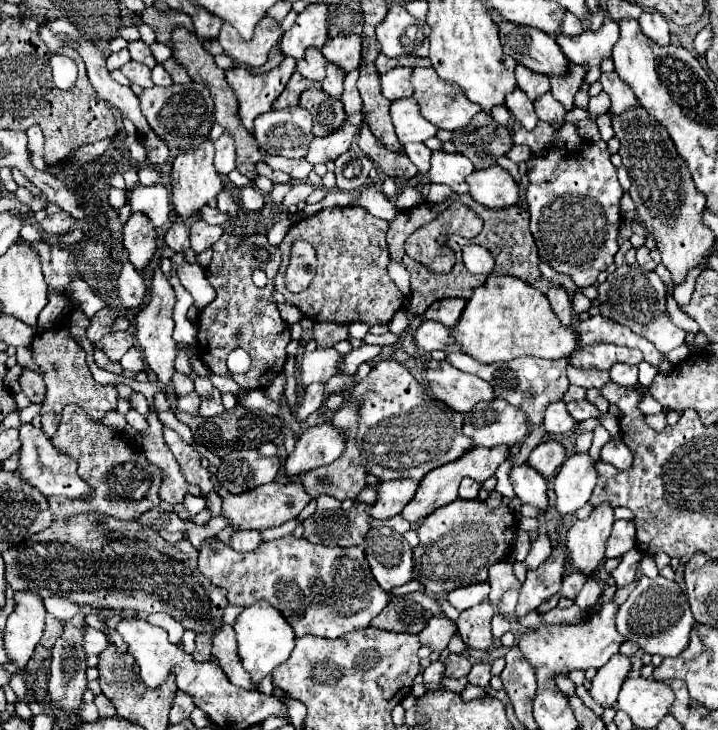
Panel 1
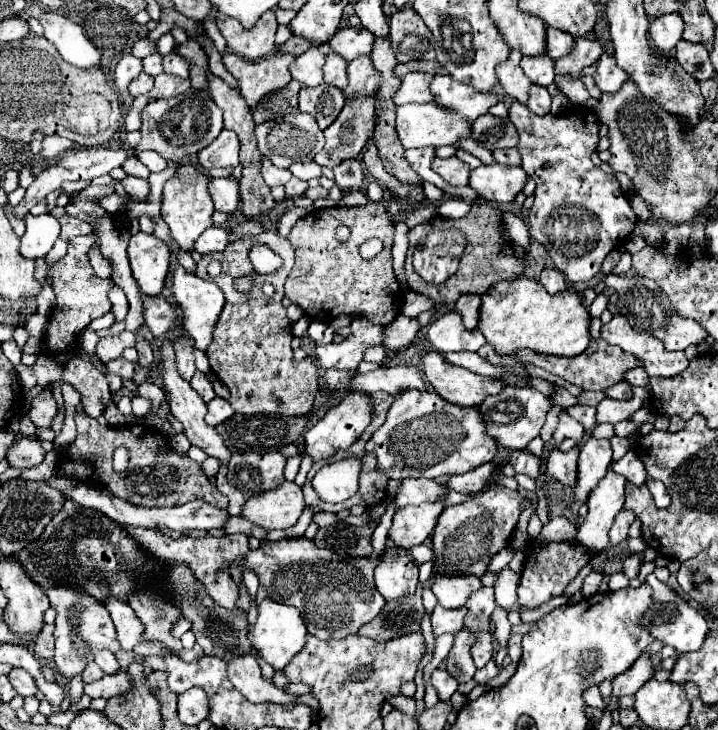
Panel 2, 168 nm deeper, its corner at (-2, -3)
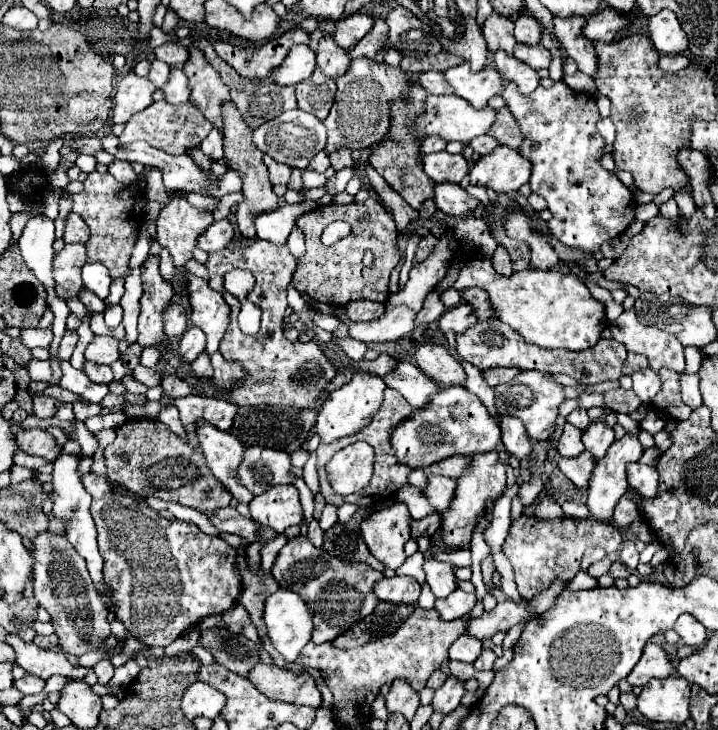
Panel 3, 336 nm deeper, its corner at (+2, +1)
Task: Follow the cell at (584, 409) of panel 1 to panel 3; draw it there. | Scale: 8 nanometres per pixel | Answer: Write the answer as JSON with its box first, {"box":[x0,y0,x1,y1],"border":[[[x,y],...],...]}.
{"box":[567,409,589,431],"border":[[[575,409],[575,411],[571,411],[569,413],[569,417],[567,417],[567,421],[571,423],[571,425],[575,425],[577,429],[581,429],[581,431],[585,431],[587,427],[589,427],[589,417],[587,417],[587,409]]]}

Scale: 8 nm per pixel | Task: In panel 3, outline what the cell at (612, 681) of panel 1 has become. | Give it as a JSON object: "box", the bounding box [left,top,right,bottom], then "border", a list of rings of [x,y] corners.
{"box":[627,643,675,685],"border":[[[647,643],[639,663],[627,675],[627,683],[629,685],[645,685],[649,679],[653,679],[653,677],[663,679],[663,677],[669,677],[673,671],[675,671],[673,663],[665,655],[663,647]]]}

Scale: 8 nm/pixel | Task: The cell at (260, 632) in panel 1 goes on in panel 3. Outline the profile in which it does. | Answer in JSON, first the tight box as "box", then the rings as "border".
{"box":[263,589,311,663],"border":[[[279,589],[265,599],[263,619],[273,647],[287,663],[293,663],[311,639],[311,613],[293,591]]]}

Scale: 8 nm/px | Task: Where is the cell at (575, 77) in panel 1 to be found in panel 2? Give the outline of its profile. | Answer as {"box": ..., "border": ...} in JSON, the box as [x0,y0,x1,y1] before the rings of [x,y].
{"box":[555,37,605,77],"border":[[[575,37],[575,45],[573,51],[569,55],[565,55],[563,59],[555,61],[555,69],[561,75],[573,75],[579,77],[579,71],[589,67],[591,63],[595,63],[595,59],[599,55],[605,53],[605,45],[601,39],[593,37]]]}

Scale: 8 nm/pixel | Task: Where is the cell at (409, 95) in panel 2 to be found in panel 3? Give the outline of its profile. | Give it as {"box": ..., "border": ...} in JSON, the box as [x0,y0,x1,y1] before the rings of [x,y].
{"box":[417,71,453,95],"border":[[[425,71],[425,73],[419,73],[417,75],[417,81],[431,95],[447,95],[447,93],[453,91],[449,87],[449,83],[443,79],[443,73],[441,71]]]}

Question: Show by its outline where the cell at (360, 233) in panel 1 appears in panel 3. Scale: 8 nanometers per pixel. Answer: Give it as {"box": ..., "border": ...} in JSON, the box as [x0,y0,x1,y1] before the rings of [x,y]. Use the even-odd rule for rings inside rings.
{"box":[293,199,400,305],"border":[[[367,199],[363,203],[349,203],[349,205],[321,205],[315,207],[313,211],[301,215],[295,223],[305,233],[305,255],[297,261],[297,269],[293,273],[293,287],[301,293],[311,297],[313,301],[327,303],[327,305],[345,305],[349,301],[357,299],[371,299],[377,303],[385,303],[389,297],[389,273],[398,264],[400,252],[397,246],[398,230],[395,221],[391,219],[391,213],[385,211],[385,207],[375,201]],[[343,219],[351,225],[351,233],[333,243],[333,245],[323,245],[319,241],[323,229],[337,221]],[[365,251],[373,251],[373,265],[365,267],[361,263],[361,257]]]}

